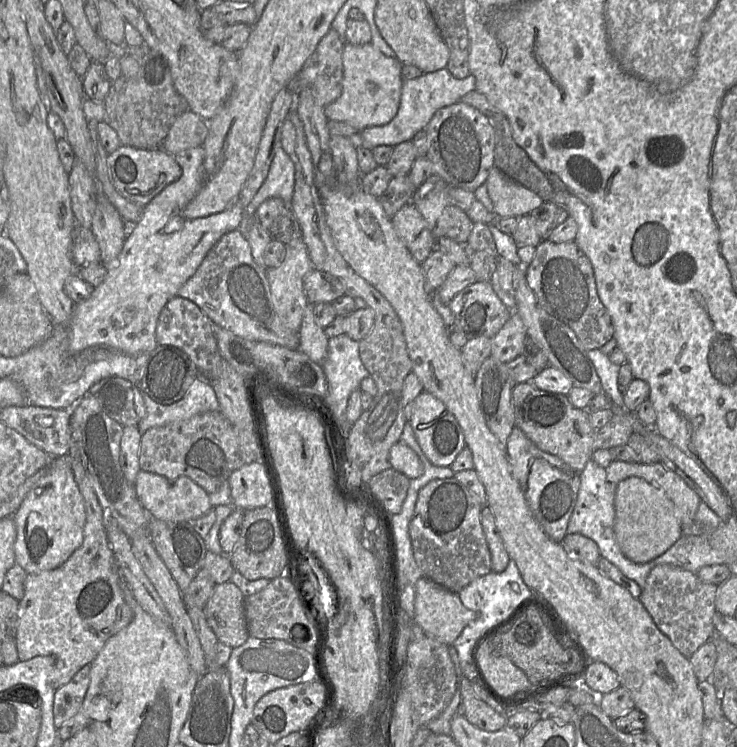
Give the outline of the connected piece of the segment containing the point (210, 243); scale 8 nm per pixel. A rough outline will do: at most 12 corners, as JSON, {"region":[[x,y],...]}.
{"region":[[202,147],[143,207],[91,296],[68,353],[157,346],[159,315],[243,205],[183,210],[204,182]]}

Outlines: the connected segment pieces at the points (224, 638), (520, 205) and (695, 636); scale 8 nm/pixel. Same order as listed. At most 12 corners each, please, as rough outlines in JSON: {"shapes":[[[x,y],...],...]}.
{"shapes":[[[217,584],[203,610],[218,642],[248,637],[245,596]],[[495,166],[485,184],[496,219],[544,202]],[[670,564],[639,600],[689,658],[710,640],[717,586]]]}

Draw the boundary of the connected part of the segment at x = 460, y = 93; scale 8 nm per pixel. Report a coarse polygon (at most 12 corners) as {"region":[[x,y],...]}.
{"region":[[447,67],[404,79],[396,116],[360,132],[364,148],[396,146],[476,89]]}

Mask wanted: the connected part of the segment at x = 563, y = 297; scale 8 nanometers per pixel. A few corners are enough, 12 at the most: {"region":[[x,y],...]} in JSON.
{"region":[[575,241],[536,246],[525,275],[586,351],[613,338],[592,264]]}

